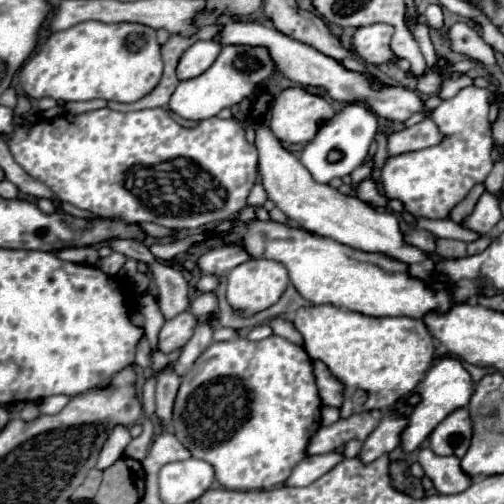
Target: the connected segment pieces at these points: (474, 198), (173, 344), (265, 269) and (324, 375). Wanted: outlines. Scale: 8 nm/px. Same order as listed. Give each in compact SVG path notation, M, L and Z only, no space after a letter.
M484 184L474 186L474 190L470 190L470 194L452 210L450 218L452 218L456 224L464 224L464 220L472 214L472 210L474 210L474 206L476 206L476 202L478 202L478 198L480 198L482 194L484 194Z
M186 310L170 320L166 320L166 324L162 326L160 334L158 334L158 350L164 354L170 354L176 348L182 348L192 332L194 332L194 316Z
M248 260L240 266L236 266L234 270L230 270L228 274L228 290L226 290L226 300L232 306L232 310L240 316L254 316L270 306L274 306L280 296L284 294L286 286L288 286L288 270L274 260Z
M314 362L314 376L320 390L320 398L328 406L342 404L342 384L330 374L330 370L322 362Z

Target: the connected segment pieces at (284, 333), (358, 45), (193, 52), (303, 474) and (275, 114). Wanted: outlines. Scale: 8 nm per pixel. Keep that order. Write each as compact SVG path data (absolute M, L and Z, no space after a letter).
M276 318L276 320L270 322L270 326L272 326L272 330L274 330L276 336L282 336L282 338L294 342L294 344L302 344L300 332L298 332L290 322L286 322L286 320L282 320L282 318Z
M370 24L370 26L360 26L354 32L354 52L356 56L372 66L380 64L394 64L402 70L408 70L408 60L398 58L392 48L390 40L394 34L394 26L390 24Z
M218 40L194 42L194 46L190 46L190 50L186 50L186 54L182 54L180 58L180 64L176 70L178 78L190 80L190 78L204 74L214 64L214 58L218 58L220 48L222 44Z
M338 452L334 454L320 454L320 456L306 456L304 460L300 460L290 478L286 480L286 486L308 486L314 480L318 480L322 474L326 474L328 470L332 470L338 462L342 462L344 456Z
M304 88L284 90L272 106L272 132L284 142L310 142L322 122L336 116L322 96L308 94Z

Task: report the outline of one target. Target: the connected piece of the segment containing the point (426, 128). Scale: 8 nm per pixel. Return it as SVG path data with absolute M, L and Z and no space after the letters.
M424 118L422 122L414 124L412 128L404 128L400 132L392 132L388 136L388 156L398 156L404 152L424 150L430 146L436 146L442 140L440 130L432 122L432 118Z

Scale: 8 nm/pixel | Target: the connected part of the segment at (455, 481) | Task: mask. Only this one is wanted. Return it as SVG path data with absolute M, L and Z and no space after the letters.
M422 448L418 454L418 462L440 494L458 494L472 484L472 476L462 470L460 458L442 458L430 448Z

